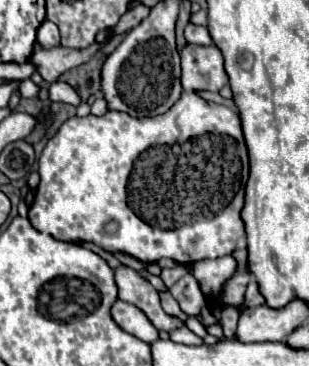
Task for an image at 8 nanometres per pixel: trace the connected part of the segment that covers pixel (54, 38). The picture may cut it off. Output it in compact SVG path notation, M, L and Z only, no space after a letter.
M43 21L39 31L37 31L37 43L43 49L59 47L59 29L57 29L57 25L51 23L51 21Z

